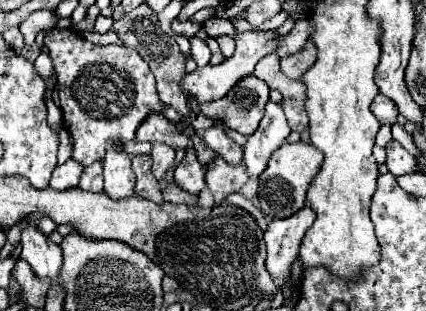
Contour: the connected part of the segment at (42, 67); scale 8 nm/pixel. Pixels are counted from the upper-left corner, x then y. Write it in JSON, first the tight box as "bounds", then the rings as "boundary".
{"bounds":[34,53,55,80],"boundary":[[[41,53],[35,60],[34,67],[44,80],[55,75],[55,69],[48,53]]]}

